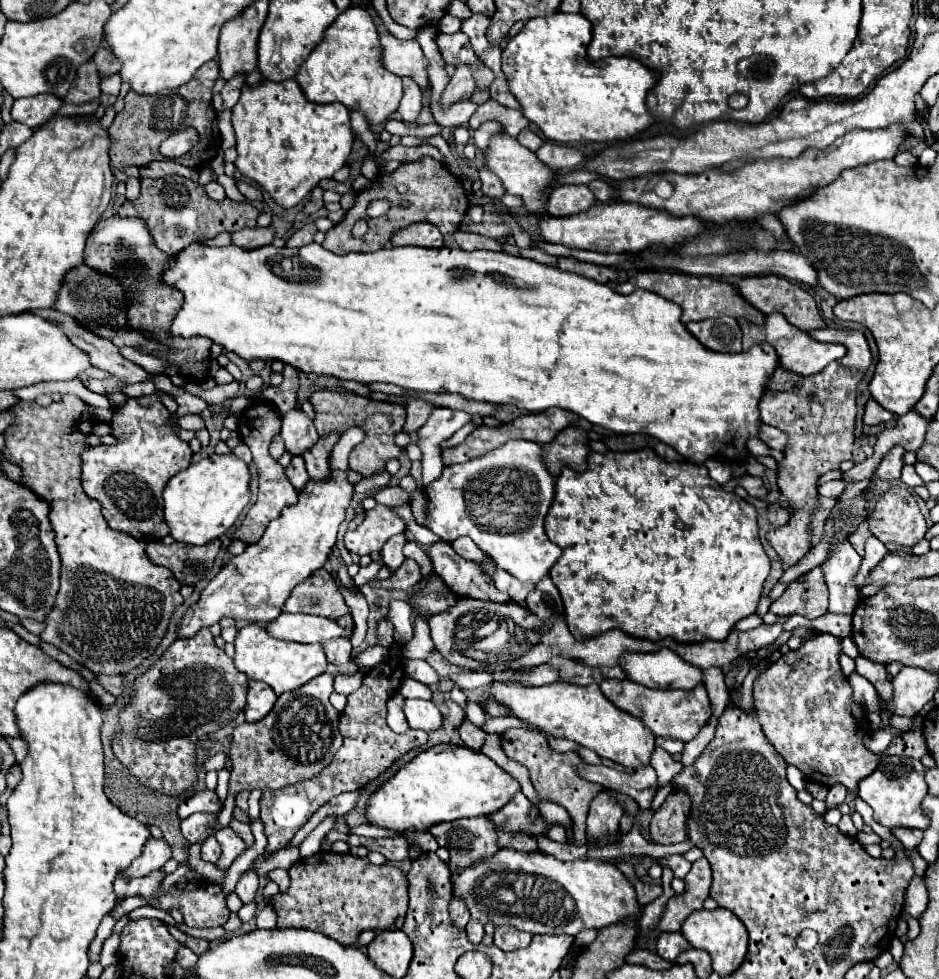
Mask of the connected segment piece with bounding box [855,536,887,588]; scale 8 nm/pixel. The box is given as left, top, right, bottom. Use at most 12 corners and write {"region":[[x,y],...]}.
{"region":[[875,536],[865,540],[865,556],[857,574],[861,588],[867,572],[883,560],[887,548]]}

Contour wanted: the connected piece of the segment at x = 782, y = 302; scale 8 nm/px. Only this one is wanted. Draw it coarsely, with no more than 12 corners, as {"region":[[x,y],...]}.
{"region":[[749,276],[735,290],[759,312],[799,330],[825,322],[809,292],[787,278]]}

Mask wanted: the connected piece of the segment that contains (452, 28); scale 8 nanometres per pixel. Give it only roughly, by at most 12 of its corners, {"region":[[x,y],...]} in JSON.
{"region":[[445,16],[437,22],[439,32],[455,34],[461,30],[461,20]]}

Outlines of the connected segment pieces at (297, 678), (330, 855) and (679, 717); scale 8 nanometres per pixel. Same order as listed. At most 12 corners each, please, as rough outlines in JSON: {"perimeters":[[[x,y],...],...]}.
{"perimeters":[[[247,624],[235,668],[277,696],[327,668],[321,644],[273,638]],[[321,850],[267,900],[343,946],[407,912],[393,864]],[[631,680],[599,688],[655,736],[689,742],[711,716],[705,686],[651,690]]]}

